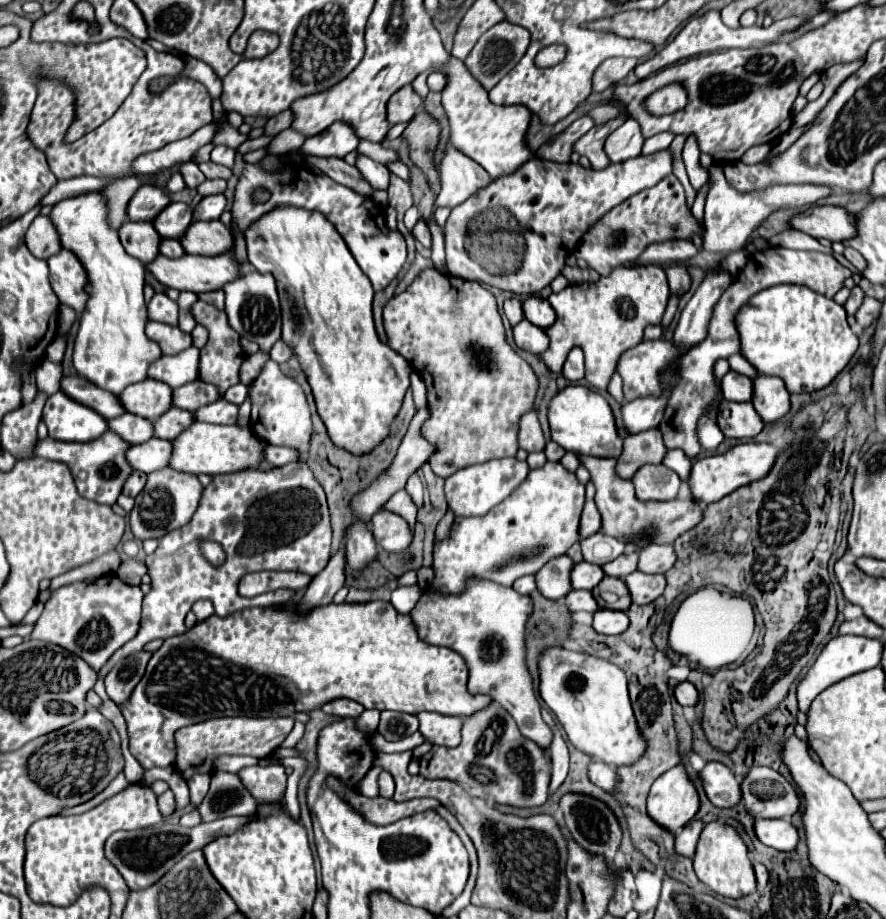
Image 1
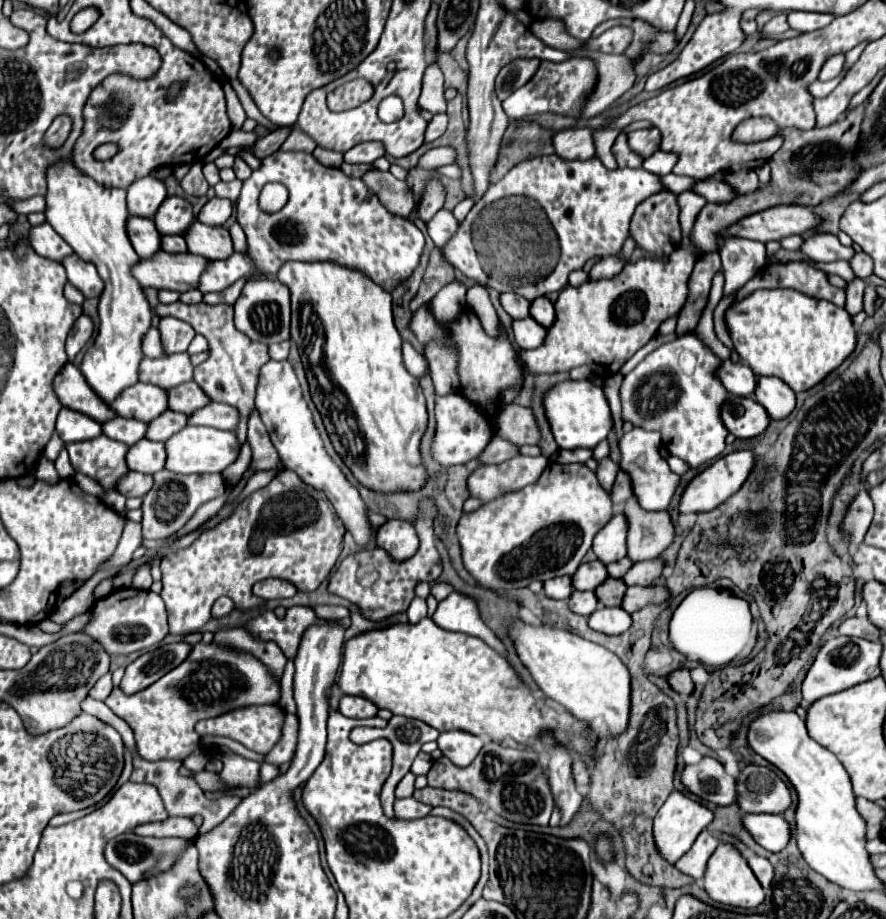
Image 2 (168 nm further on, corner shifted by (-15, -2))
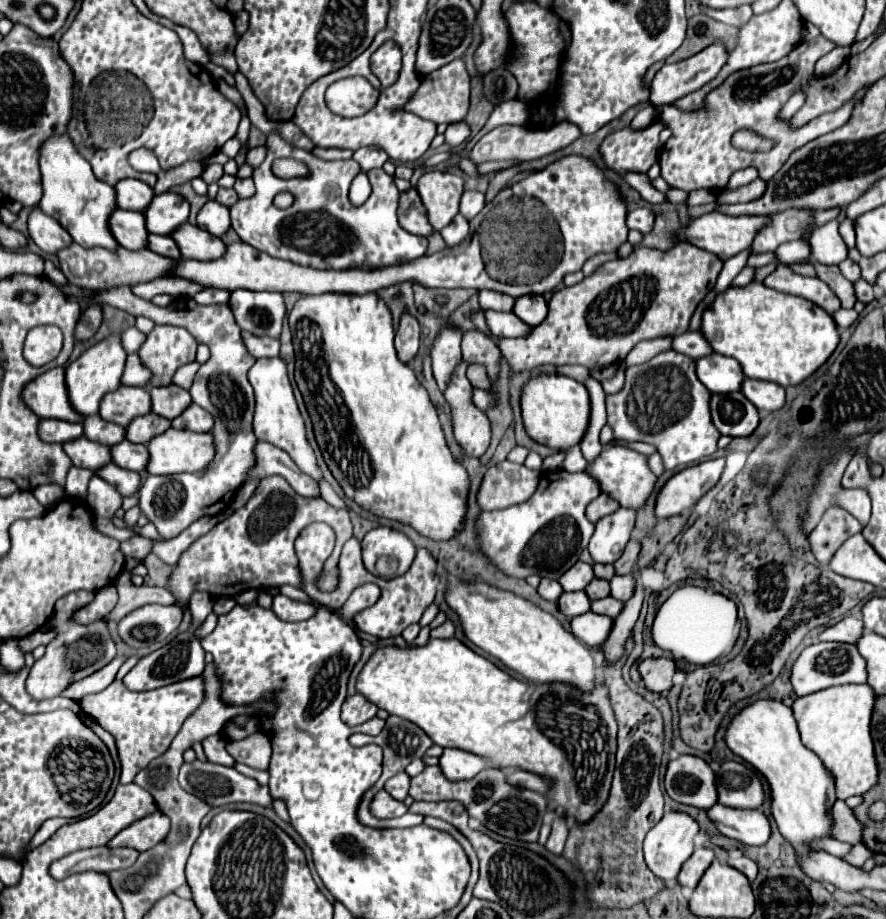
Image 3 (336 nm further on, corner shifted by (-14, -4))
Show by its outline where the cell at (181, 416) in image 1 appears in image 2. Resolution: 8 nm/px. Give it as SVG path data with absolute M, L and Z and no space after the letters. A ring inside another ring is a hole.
M167 410L159 418L149 422L147 438L155 440L155 442L167 442L167 438L171 438L173 434L177 434L179 430L183 430L187 426L187 418L189 416L185 416L185 414Z

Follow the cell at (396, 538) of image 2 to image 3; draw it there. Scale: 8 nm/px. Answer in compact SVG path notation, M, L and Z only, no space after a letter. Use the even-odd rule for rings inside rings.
M378 526L364 536L362 556L368 572L380 578L394 578L402 576L410 568L416 548L406 538L406 534Z

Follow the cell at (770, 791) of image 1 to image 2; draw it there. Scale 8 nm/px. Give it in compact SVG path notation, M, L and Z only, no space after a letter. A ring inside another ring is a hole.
M747 766L737 778L737 804L743 814L785 814L791 804L791 790L771 768Z

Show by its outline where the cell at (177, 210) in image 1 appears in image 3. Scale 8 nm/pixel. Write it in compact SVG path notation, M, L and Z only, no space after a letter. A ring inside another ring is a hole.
M174 192L156 194L154 202L150 202L150 208L146 208L146 228L152 234L172 234L174 228L182 226L188 220L190 204L186 198Z

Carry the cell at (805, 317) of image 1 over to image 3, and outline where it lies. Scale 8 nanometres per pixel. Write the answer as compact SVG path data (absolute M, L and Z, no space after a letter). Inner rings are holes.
M750 282L748 286L730 286L724 292L716 294L712 304L702 312L700 330L714 352L740 362L746 378L770 380L784 388L796 386L810 374L814 374L838 346L838 328L828 312L802 296L772 290L762 282Z

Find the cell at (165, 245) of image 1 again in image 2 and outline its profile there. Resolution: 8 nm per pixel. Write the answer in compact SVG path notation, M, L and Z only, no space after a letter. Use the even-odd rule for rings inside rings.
M163 236L161 246L165 252L185 252L187 250L187 242L183 236Z

